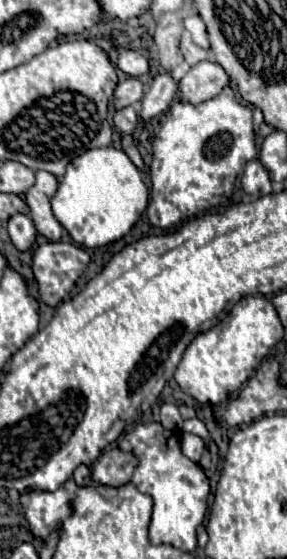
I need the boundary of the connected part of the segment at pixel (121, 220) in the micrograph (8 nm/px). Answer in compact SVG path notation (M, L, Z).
M99 147L81 153L67 165L59 187L51 197L51 209L75 243L93 249L125 237L145 211L147 199L149 189L125 151Z

